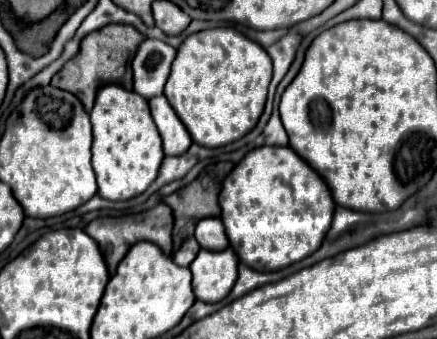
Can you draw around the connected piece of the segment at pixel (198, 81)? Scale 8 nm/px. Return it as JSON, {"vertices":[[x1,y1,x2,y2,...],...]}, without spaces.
{"vertices":[[211,28,183,40,163,94,173,110,177,110,193,142,205,148,217,148,239,140,257,124,269,82,271,58,265,48,235,28]]}

